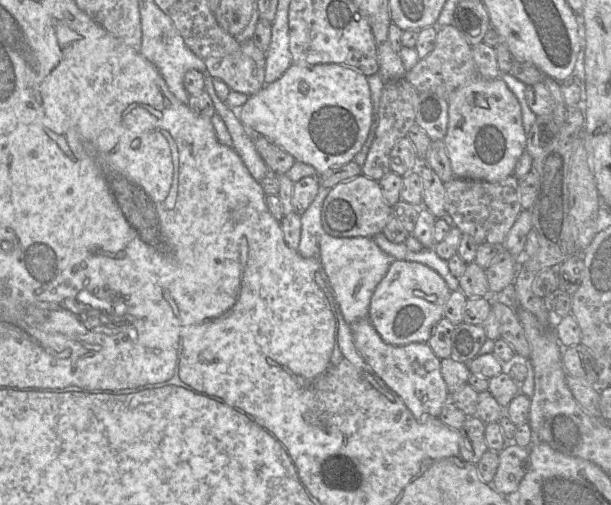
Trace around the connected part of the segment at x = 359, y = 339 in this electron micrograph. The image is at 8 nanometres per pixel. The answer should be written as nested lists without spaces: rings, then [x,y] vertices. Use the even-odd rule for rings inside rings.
[[[368,318],[349,325],[360,356],[401,398],[412,415],[418,420],[438,417],[443,405],[449,400],[449,392],[441,374],[441,359],[434,354],[428,343],[388,344],[382,340]]]

